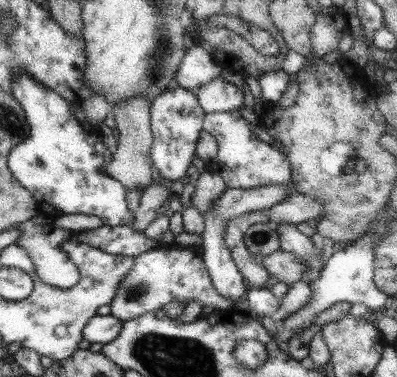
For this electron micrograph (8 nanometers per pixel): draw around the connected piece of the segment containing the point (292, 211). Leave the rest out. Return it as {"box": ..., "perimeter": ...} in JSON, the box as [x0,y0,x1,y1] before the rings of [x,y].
{"box":[248,193,321,226],"perimeter":[[[292,193],[284,201],[265,208],[260,212],[251,212],[248,217],[249,226],[254,223],[272,221],[274,224],[290,223],[300,224],[308,222],[312,218],[318,219],[321,216],[320,203],[310,196],[300,196]]]}

